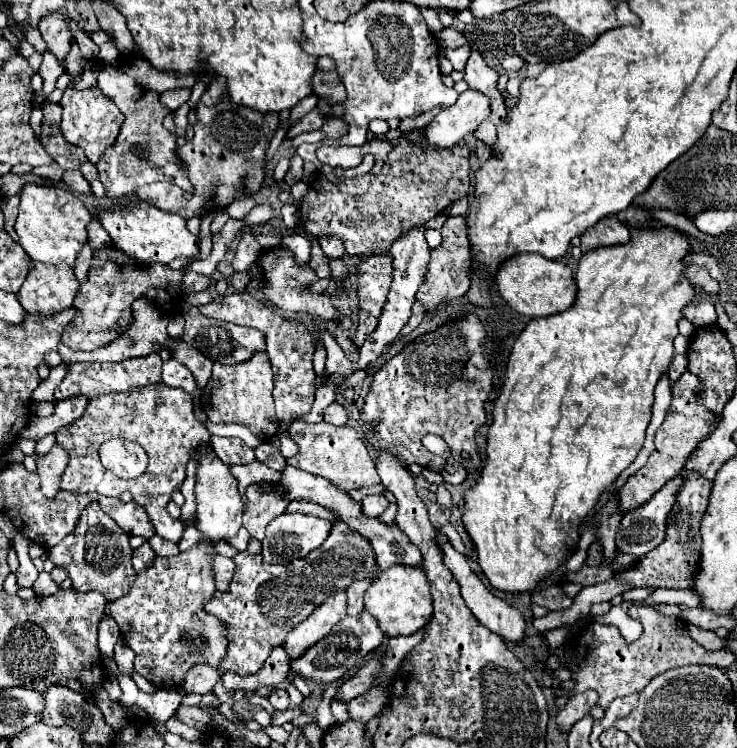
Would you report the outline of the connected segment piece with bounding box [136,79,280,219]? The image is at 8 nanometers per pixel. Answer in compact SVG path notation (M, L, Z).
M212 79L196 107L194 137L178 149L178 157L186 165L194 193L182 191L170 183L154 183L136 189L136 195L146 203L156 205L158 209L178 213L184 219L192 219L194 215L204 217L214 209L224 209L242 191L256 193L262 187L266 149L278 125L278 113L264 115L260 111L252 111L250 107L240 107L230 99L224 99L224 79Z

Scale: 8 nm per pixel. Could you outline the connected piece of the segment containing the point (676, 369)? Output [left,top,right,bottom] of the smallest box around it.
[668,353,688,387]

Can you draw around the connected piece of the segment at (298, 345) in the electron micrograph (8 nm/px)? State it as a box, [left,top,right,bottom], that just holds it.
[200,291,316,425]

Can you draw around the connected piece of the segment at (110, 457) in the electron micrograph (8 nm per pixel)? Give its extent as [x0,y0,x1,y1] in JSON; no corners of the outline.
[100,439,148,479]

